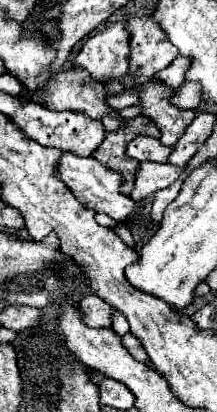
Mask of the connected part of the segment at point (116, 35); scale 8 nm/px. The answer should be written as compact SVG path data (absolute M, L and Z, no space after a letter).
M124 21L88 37L72 67L84 69L98 83L122 79L128 73L128 33L124 31Z

